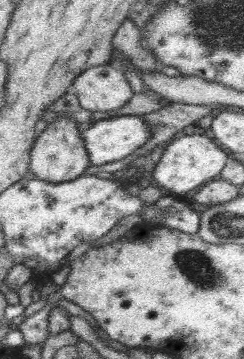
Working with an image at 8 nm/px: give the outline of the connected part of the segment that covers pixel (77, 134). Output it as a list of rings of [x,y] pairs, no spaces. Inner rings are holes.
[[[57,117],[57,119],[47,123],[45,130],[34,139],[30,151],[30,172],[41,181],[53,184],[71,181],[83,176],[90,165],[90,157],[85,147],[85,141],[81,138],[81,132],[74,119]]]

